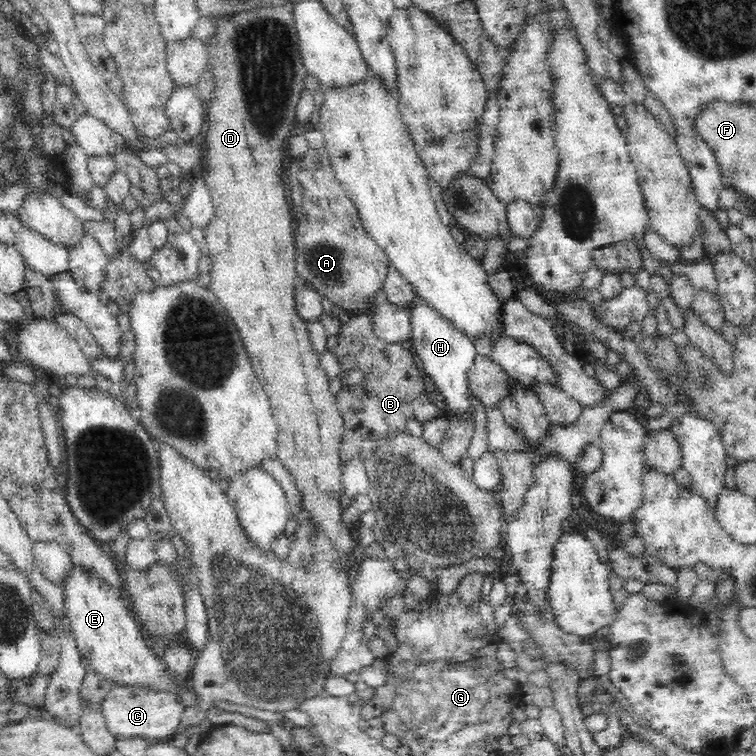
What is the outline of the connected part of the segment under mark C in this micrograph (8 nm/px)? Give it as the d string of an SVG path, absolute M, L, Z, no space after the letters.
M116 685L105 696L101 706L106 728L116 740L146 739L151 743L166 741L168 736L178 733L185 710L176 695L161 695L146 692L144 688L120 688Z

